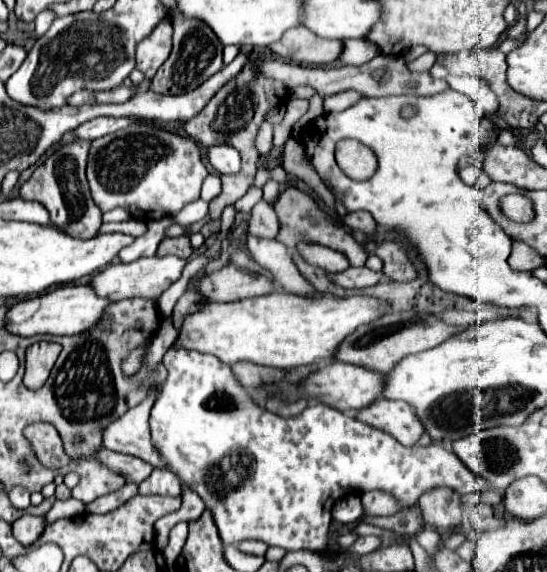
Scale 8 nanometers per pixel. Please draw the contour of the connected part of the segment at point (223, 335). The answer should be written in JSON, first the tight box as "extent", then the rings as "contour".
{"extent":[172,294,388,368],"contour":[[[266,294],[256,298],[244,298],[238,302],[226,302],[226,304],[204,304],[198,312],[188,314],[180,326],[178,338],[172,344],[174,348],[186,348],[196,350],[200,354],[212,354],[226,366],[232,366],[236,362],[252,362],[258,366],[270,366],[270,368],[292,368],[300,364],[316,364],[318,360],[330,362],[336,346],[352,334],[358,326],[368,324],[388,312],[388,306],[378,298],[366,298],[366,296],[354,296],[354,298],[302,298],[296,294]]]}

